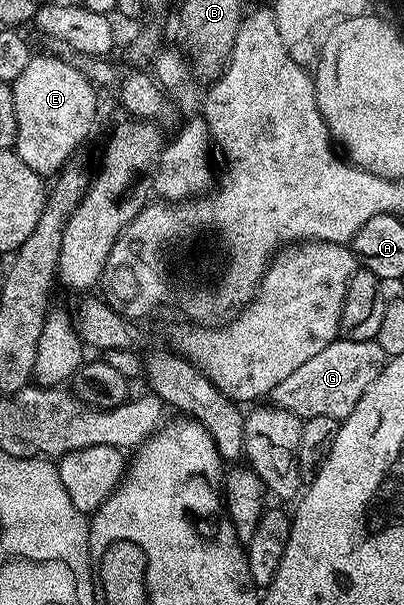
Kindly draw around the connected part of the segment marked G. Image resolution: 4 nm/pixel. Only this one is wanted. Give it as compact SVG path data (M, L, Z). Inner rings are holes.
M336 338L332 344L325 346L325 350L321 350L321 354L316 354L298 370L293 370L285 382L277 382L269 397L270 403L303 420L333 418L342 422L351 413L353 406L361 402L361 394L369 390L373 378L381 374L388 359L374 340L353 342Z

